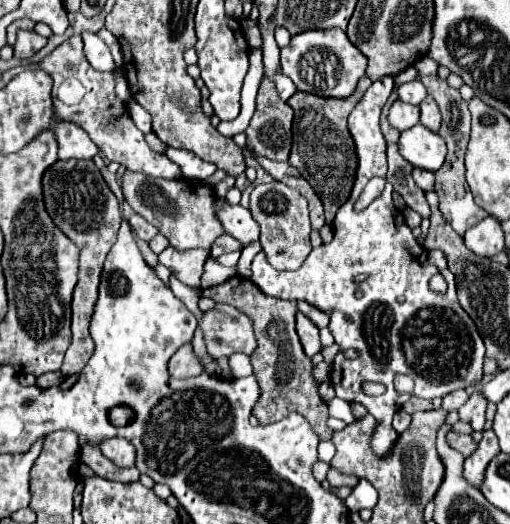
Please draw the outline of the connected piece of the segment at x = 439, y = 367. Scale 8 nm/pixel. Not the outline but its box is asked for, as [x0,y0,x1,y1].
[252,77,484,457]

